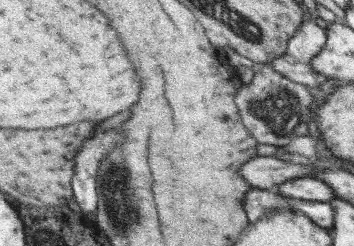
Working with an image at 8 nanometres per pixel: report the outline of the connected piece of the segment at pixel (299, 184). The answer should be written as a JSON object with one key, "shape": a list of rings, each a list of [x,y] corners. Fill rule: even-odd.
{"shape":[[[313,176],[289,179],[287,183],[275,185],[272,190],[287,197],[301,198],[309,201],[329,202],[335,199],[335,190],[326,181],[319,181]]]}

